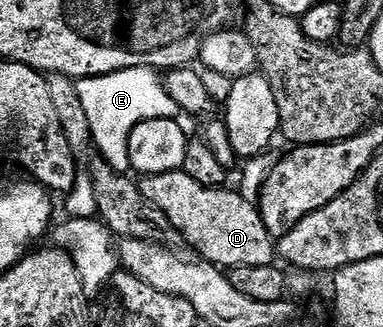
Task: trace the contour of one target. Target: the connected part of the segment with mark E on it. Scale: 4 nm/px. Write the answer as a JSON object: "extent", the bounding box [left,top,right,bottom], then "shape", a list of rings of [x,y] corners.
{"extent":[77,67,179,173],"shape":[[[148,67],[120,69],[106,77],[83,77],[77,81],[77,90],[83,111],[87,111],[94,146],[99,147],[101,158],[117,173],[130,172],[129,136],[135,126],[160,117],[176,118],[179,113],[175,99],[165,90],[162,74]]]}

